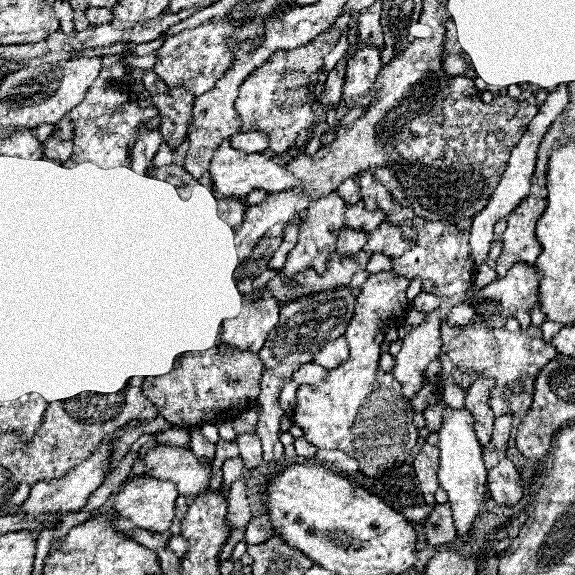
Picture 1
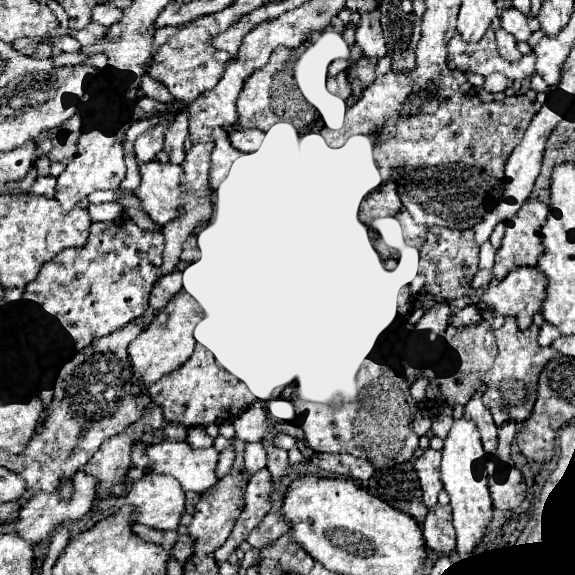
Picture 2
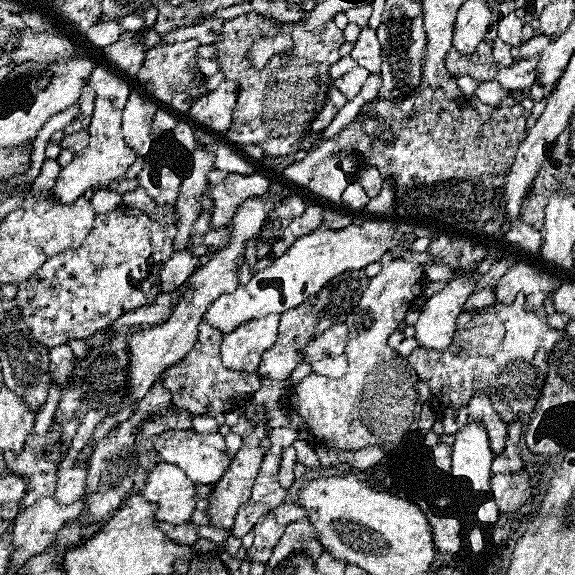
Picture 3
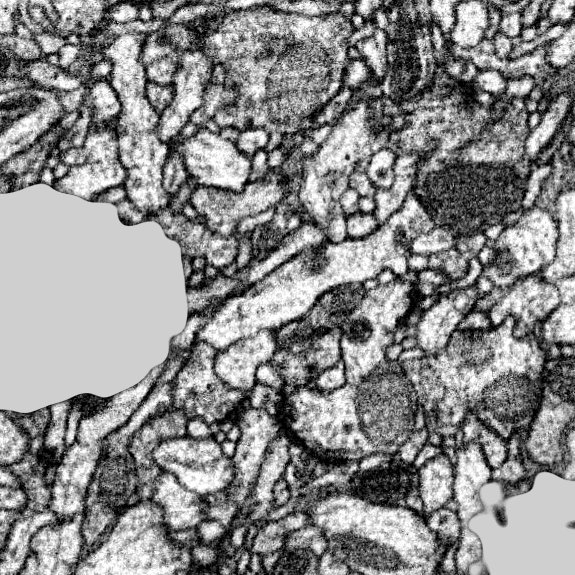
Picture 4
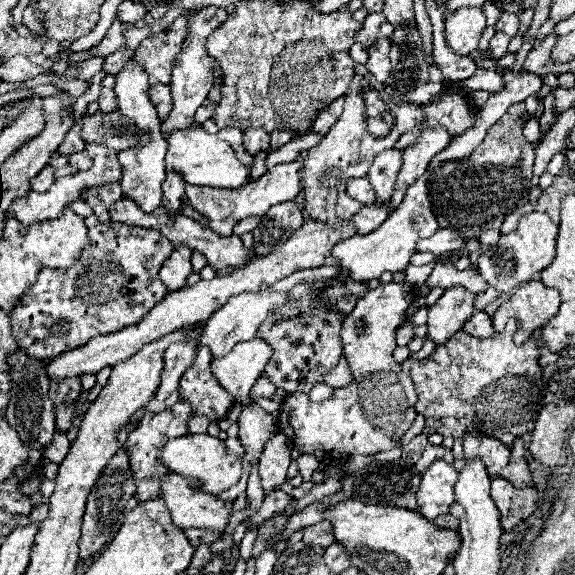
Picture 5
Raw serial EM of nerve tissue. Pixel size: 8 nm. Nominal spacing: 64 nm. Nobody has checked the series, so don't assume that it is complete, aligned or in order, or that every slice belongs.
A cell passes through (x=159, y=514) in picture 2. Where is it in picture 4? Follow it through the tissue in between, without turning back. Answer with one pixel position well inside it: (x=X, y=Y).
(x=182, y=509)

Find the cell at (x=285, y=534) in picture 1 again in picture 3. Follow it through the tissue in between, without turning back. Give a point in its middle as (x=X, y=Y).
(x=389, y=537)

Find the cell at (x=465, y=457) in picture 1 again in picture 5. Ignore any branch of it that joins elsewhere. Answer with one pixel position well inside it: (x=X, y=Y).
(x=477, y=564)

